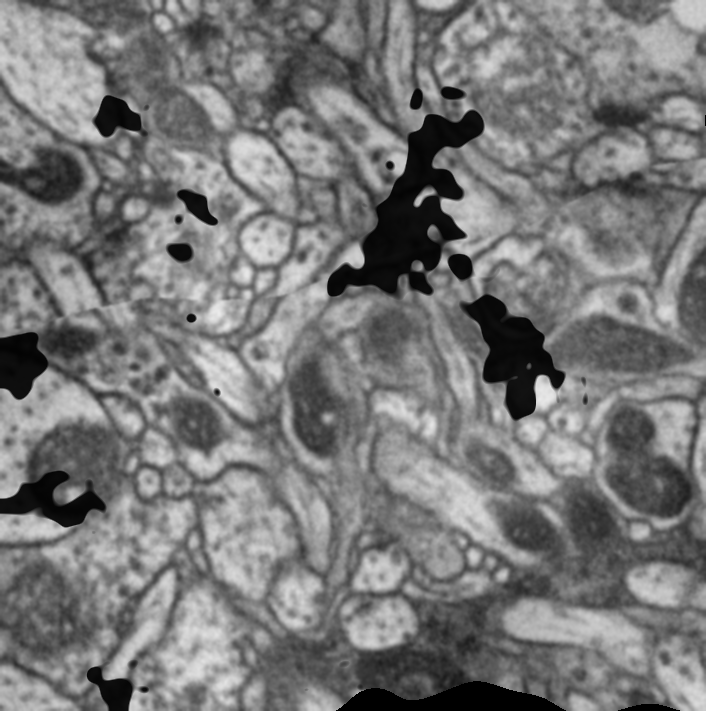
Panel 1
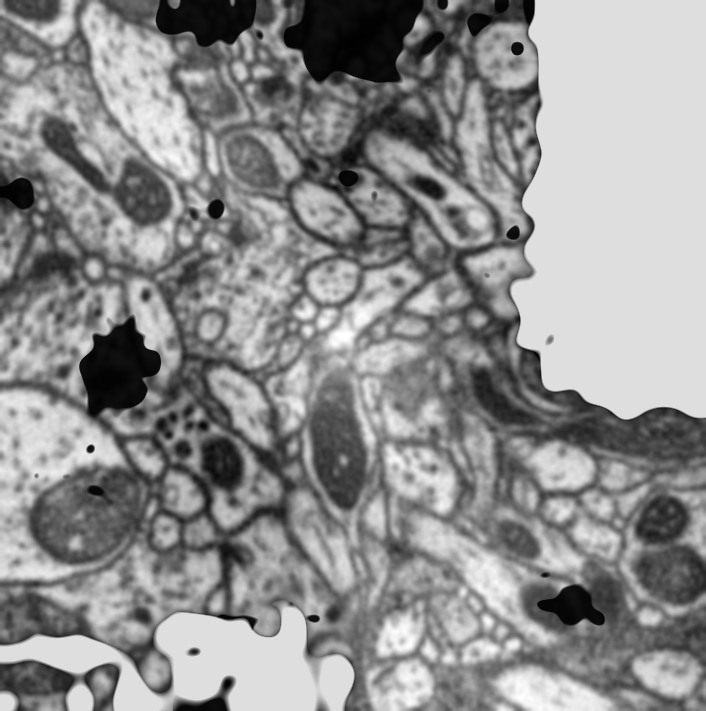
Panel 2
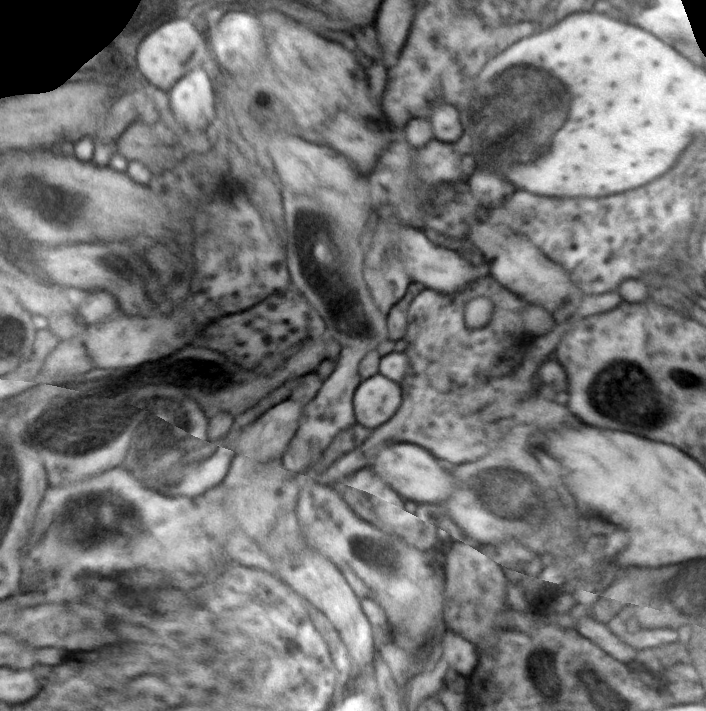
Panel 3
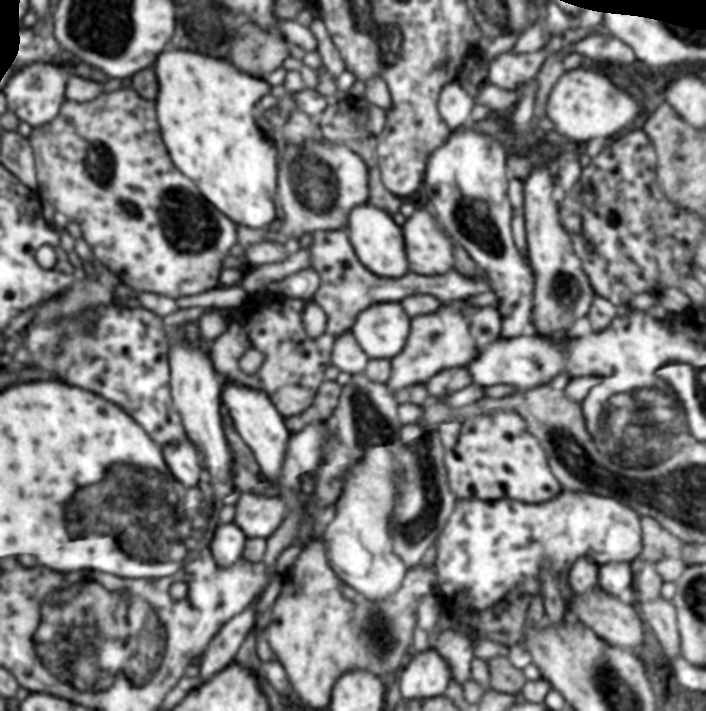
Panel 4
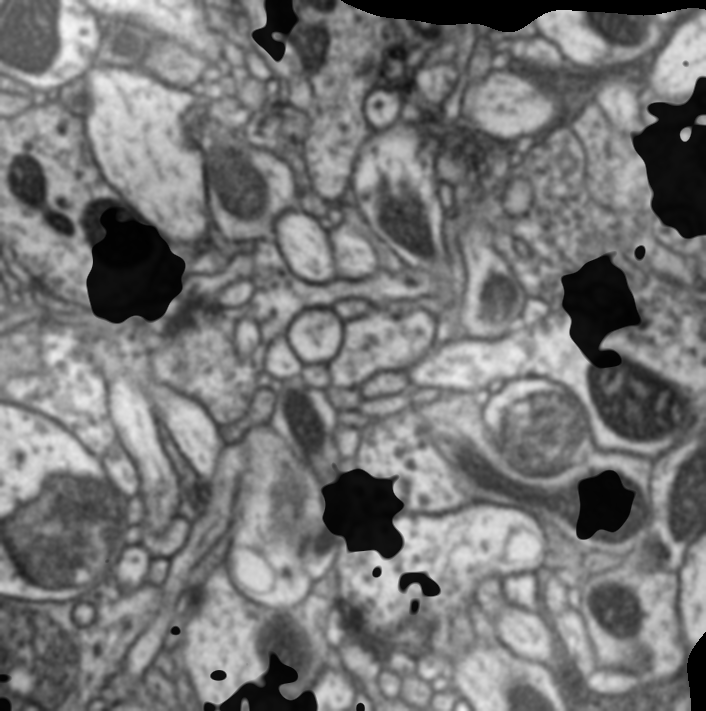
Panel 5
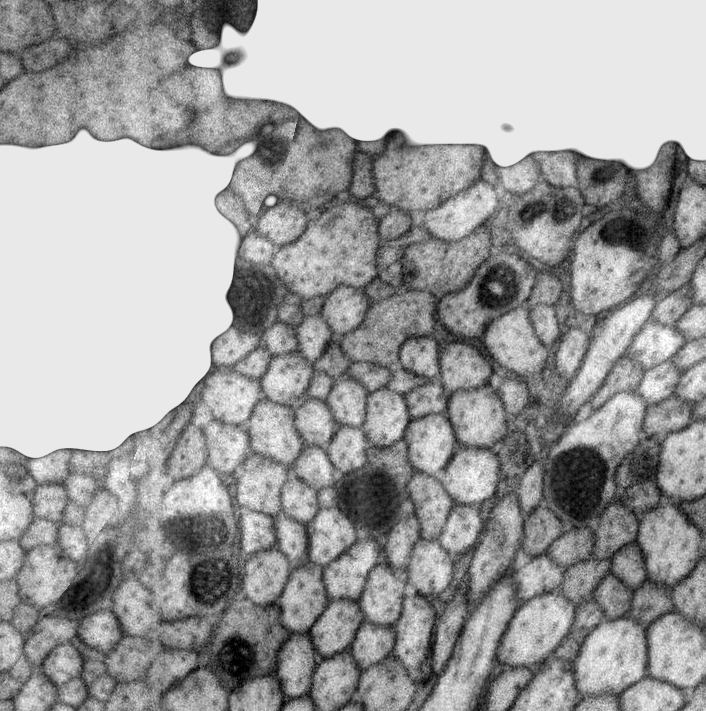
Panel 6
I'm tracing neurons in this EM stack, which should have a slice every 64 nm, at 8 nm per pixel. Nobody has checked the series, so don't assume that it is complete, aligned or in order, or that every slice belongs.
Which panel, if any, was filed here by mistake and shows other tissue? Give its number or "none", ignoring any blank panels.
6

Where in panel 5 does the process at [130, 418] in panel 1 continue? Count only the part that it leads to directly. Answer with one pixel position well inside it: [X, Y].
[124, 473]

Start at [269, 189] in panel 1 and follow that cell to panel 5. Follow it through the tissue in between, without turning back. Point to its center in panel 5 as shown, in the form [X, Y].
[304, 244]

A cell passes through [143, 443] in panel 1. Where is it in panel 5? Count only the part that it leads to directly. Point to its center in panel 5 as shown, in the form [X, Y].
[176, 537]

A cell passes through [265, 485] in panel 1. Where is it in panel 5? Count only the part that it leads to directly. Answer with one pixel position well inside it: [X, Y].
[234, 650]

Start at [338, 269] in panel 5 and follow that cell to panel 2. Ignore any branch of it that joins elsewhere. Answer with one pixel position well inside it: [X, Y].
[383, 207]

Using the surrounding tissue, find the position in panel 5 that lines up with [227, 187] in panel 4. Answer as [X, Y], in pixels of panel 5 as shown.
[157, 199]

